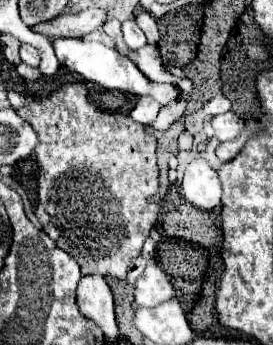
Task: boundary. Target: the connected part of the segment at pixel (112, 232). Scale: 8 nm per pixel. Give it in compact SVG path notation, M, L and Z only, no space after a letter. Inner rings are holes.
M82 82L66 84L50 96L40 98L34 104L26 104L16 112L36 130L40 140L36 146L36 162L40 166L36 216L44 232L58 248L68 252L80 264L82 274L100 274L124 280L132 258L140 254L144 240L159 217L159 205L150 198L158 194L156 136L148 134L144 126L134 122L128 114L110 114L96 108L88 100L88 88ZM106 204L110 204L110 210L104 210Z

